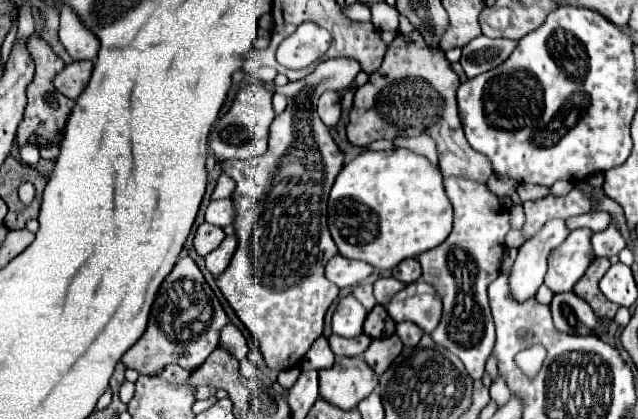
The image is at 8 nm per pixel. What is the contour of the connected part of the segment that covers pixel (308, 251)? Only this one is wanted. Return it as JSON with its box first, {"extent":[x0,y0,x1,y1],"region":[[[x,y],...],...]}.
{"extent":[217,58,361,370],"region":[[[333,58],[317,64],[315,72],[303,80],[281,86],[279,92],[287,96],[287,108],[275,116],[269,128],[267,152],[259,158],[227,160],[223,164],[223,172],[229,174],[237,184],[233,192],[237,220],[233,226],[237,230],[239,246],[227,270],[217,278],[217,286],[221,288],[239,320],[251,330],[267,366],[273,370],[287,370],[297,366],[301,356],[321,336],[323,316],[339,294],[339,288],[325,278],[323,268],[327,260],[337,254],[337,246],[327,228],[327,198],[339,170],[343,168],[343,154],[333,142],[325,124],[319,120],[315,104],[325,90],[349,90],[359,72],[361,64],[357,60]]]}

